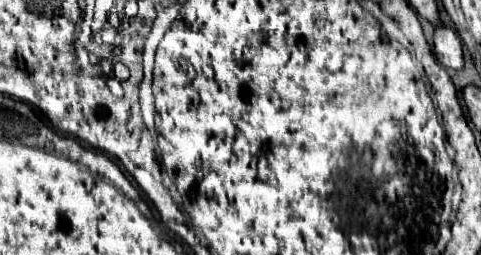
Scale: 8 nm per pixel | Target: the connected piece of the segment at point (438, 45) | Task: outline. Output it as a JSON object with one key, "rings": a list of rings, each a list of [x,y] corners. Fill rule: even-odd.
{"rings":[[[440,24],[434,30],[434,40],[432,40],[432,50],[436,60],[444,66],[444,68],[454,68],[460,70],[464,66],[464,56],[462,56],[462,40],[458,38],[458,34]]]}

